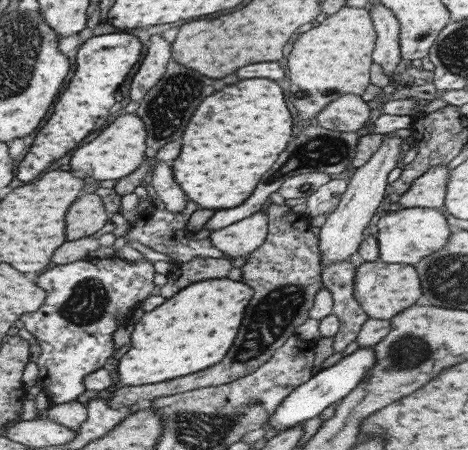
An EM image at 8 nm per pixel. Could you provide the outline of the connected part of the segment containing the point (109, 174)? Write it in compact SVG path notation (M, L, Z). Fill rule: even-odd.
M122 113L106 130L103 130L95 139L82 146L72 166L74 170L86 170L92 177L100 180L118 180L134 174L148 158L147 150L149 132L143 118L135 113Z

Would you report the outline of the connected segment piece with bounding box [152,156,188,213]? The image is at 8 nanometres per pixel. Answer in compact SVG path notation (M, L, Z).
M158 156L156 168L153 170L152 186L158 195L157 200L163 201L170 212L186 212L186 206L188 206L186 192L176 182L172 166L168 166L162 160L162 157Z

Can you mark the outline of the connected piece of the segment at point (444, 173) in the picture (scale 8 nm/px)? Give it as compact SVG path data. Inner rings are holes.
M447 164L430 167L416 178L404 195L400 195L398 207L442 208L450 177L451 170Z

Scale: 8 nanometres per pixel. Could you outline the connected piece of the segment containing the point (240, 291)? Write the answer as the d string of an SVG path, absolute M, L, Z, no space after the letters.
M204 280L188 286L164 306L148 312L134 330L132 350L119 368L125 385L156 384L220 364L234 346L256 290L236 280Z

